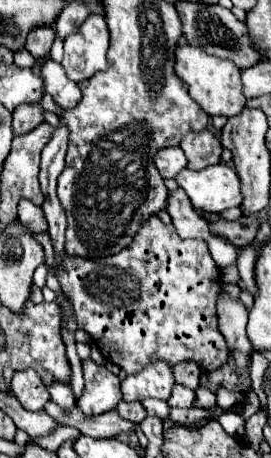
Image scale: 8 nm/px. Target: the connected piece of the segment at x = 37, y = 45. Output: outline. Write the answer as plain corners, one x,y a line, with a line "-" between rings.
37,27
35,31
29,33
27,37
27,43
25,43
25,49
37,59
45,59
49,55
49,49
53,45
53,39
55,39
55,31
49,29
49,27

